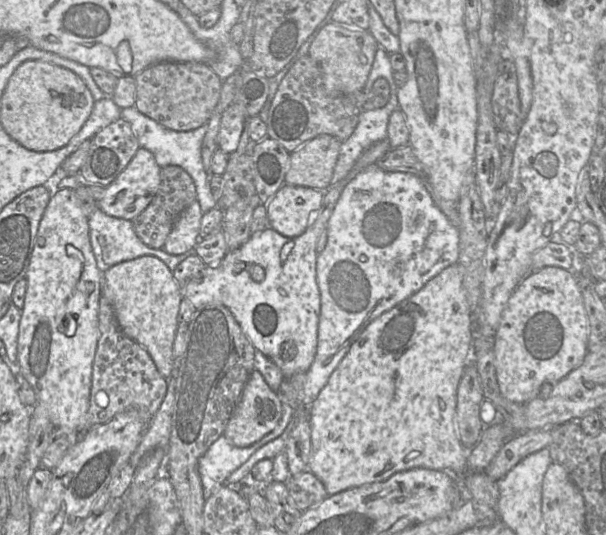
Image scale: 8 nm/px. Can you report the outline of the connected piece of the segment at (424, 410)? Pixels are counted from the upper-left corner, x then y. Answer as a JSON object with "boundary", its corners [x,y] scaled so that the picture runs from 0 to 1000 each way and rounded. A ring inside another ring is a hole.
{"boundary":[[[757,492],[736,499],[710,521],[691,544],[667,559],[616,598],[578,647],[574,658],[546,699],[541,714],[508,763],[513,796],[513,847],[508,879],[523,890],[536,908],[541,925],[597,908],[607,903],[639,897],[657,882],[682,875],[705,875],[738,880],[761,903],[769,929],[774,929],[809,950],[820,951],[823,935],[822,899],[810,895],[800,882],[776,882],[771,871],[772,843],[761,830],[751,794],[754,731],[766,692],[779,671],[779,591],[764,535],[764,505]]]}

